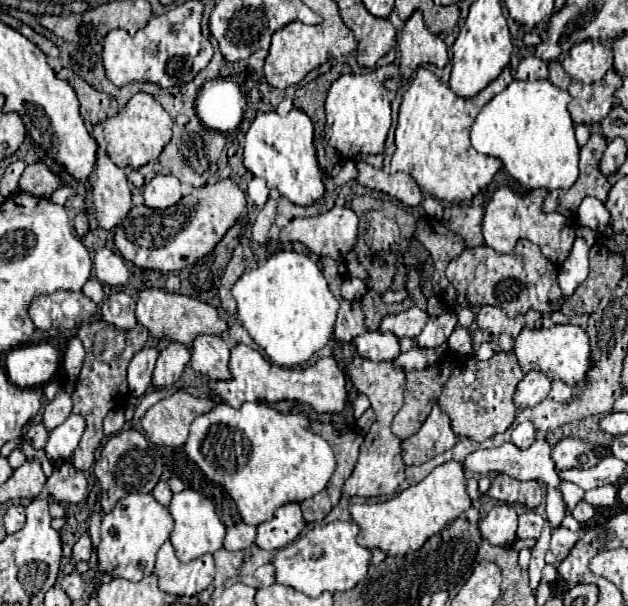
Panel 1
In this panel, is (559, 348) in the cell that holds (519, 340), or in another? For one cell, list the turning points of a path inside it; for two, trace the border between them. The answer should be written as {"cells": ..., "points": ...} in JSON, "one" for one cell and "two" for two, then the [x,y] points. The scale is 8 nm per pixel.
{"cells":"one","points":[[539,343]]}

